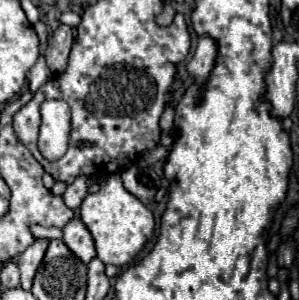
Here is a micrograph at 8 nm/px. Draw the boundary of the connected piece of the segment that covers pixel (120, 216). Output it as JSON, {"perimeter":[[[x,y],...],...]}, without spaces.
{"perimeter":[[[110,175],[110,179],[100,187],[98,193],[90,193],[82,201],[80,219],[94,237],[98,259],[102,259],[106,265],[112,263],[116,267],[132,263],[136,255],[144,249],[146,241],[154,235],[156,227],[152,211],[124,189],[120,175]]]}

